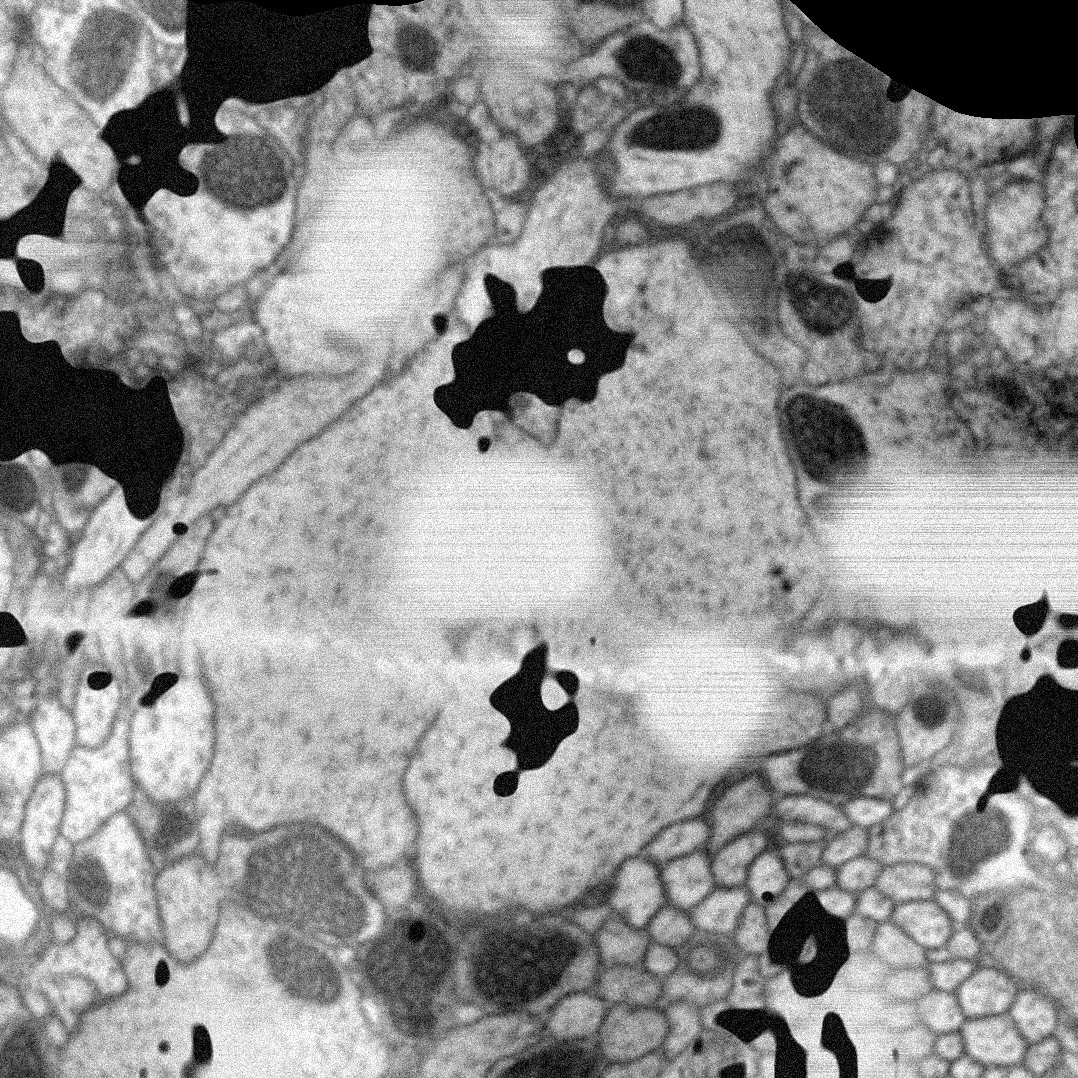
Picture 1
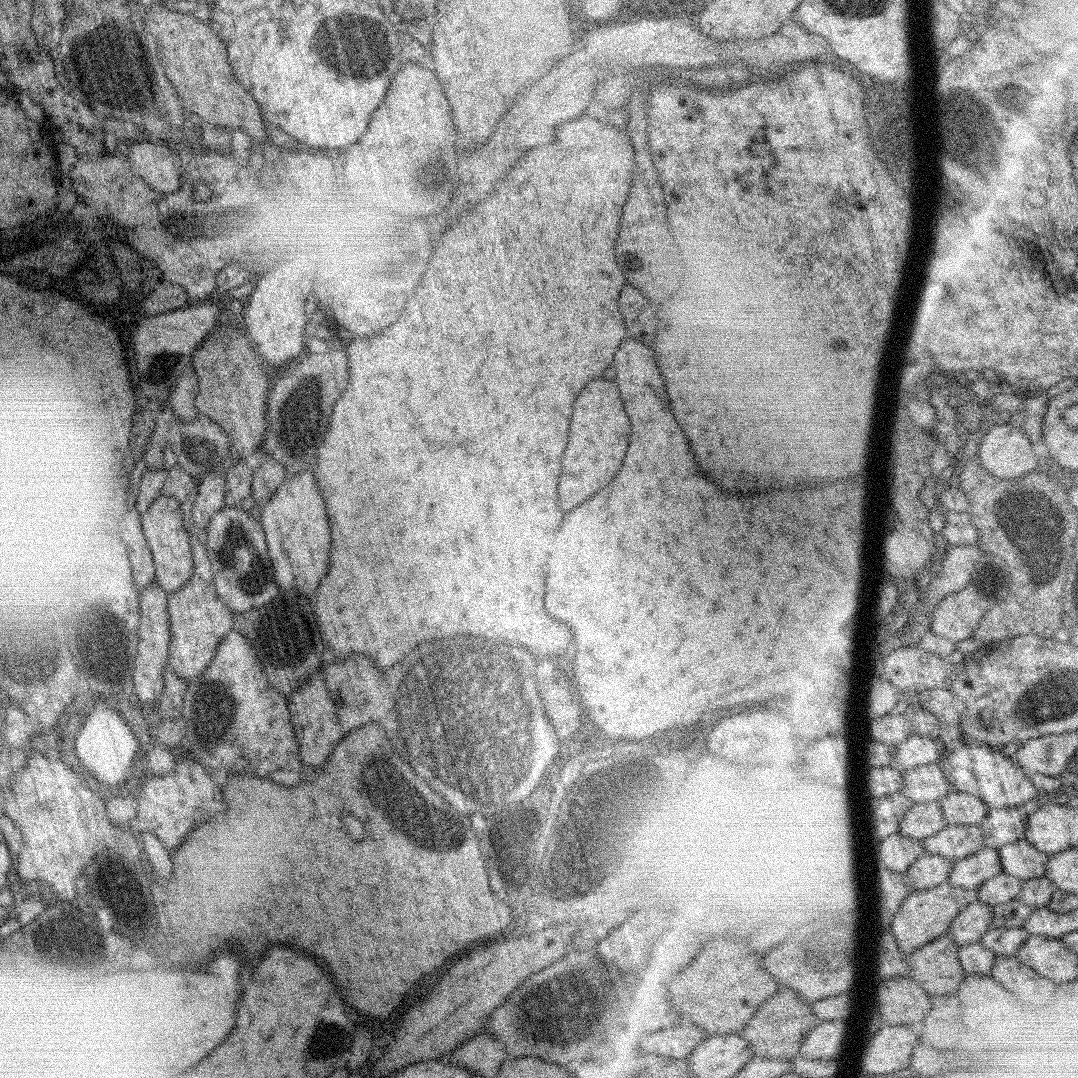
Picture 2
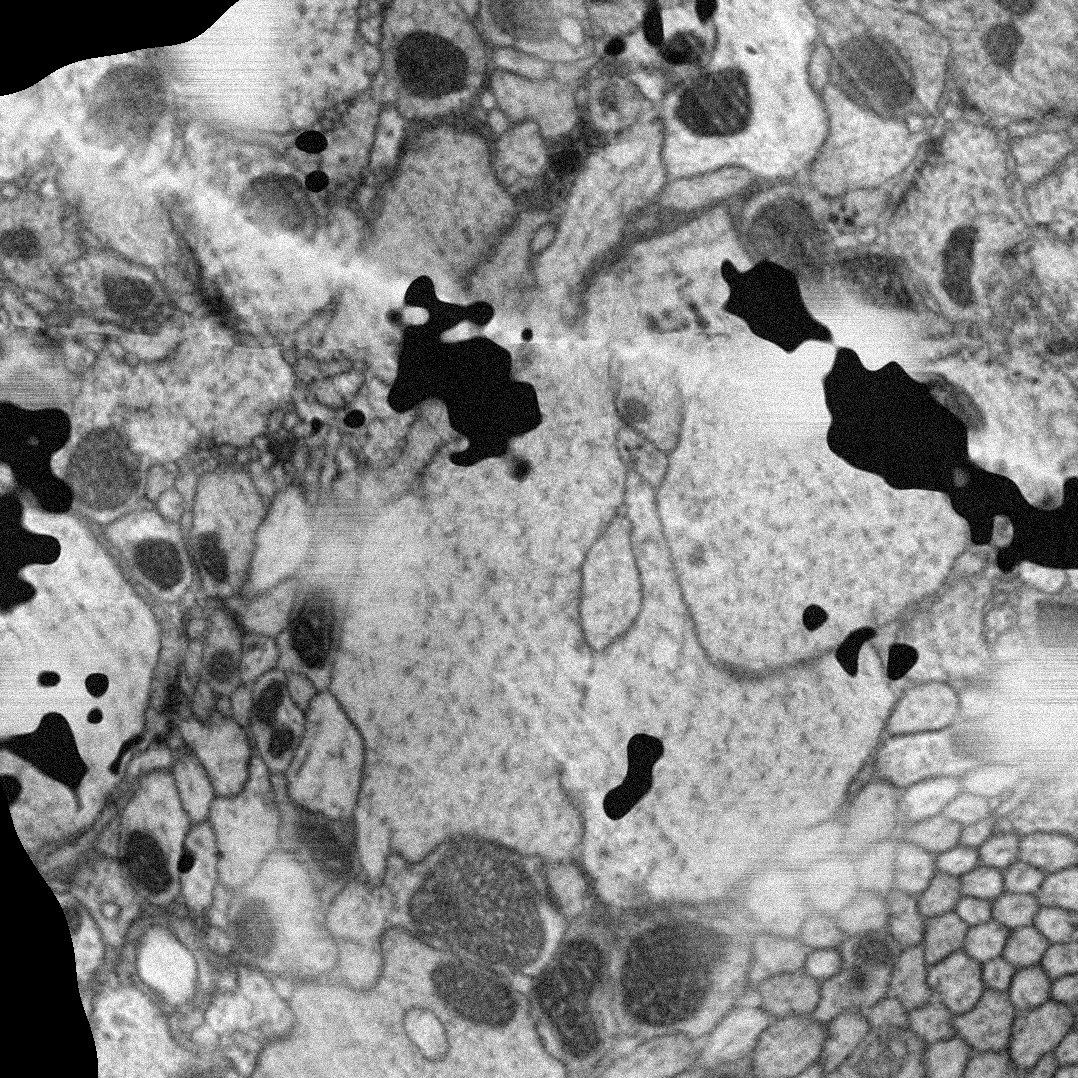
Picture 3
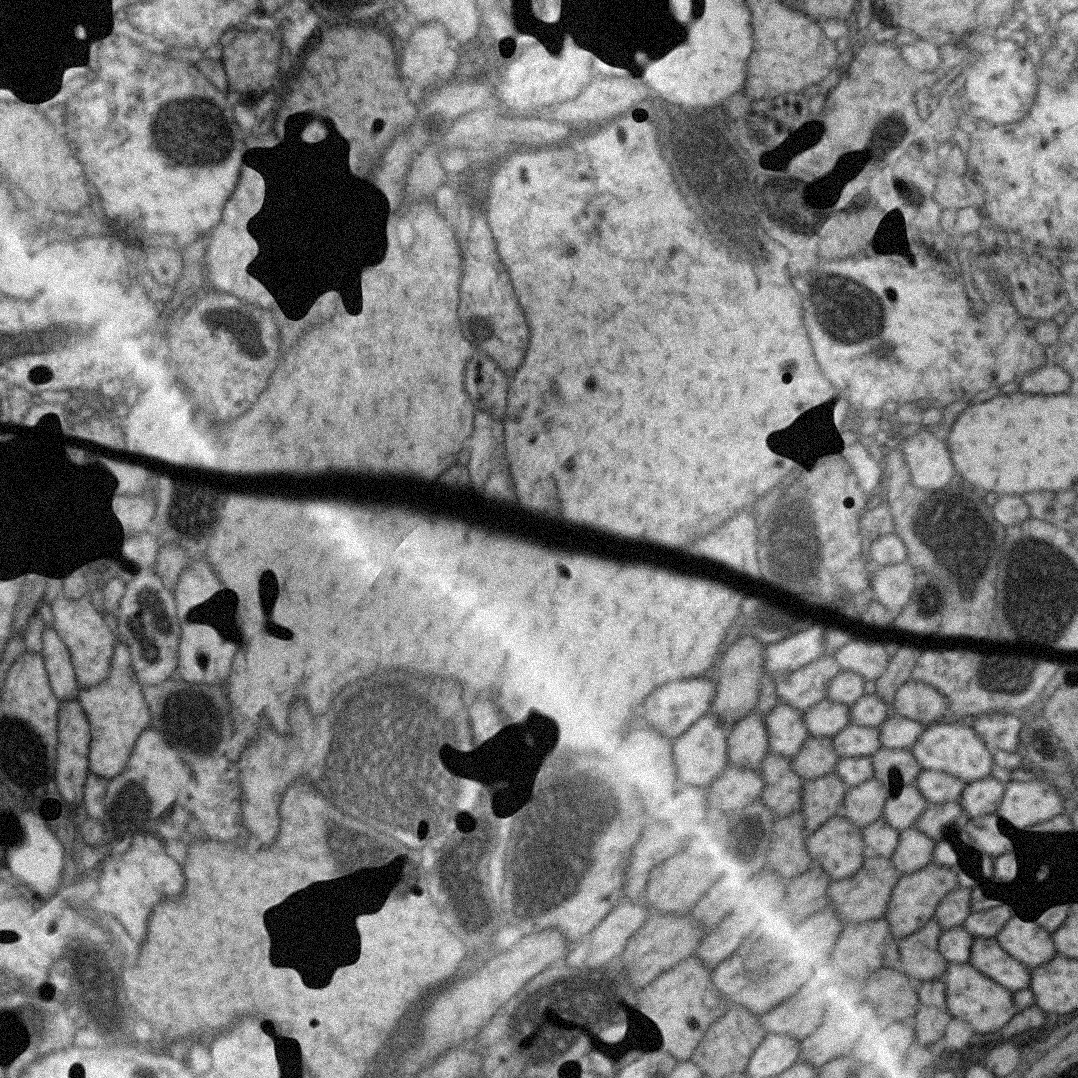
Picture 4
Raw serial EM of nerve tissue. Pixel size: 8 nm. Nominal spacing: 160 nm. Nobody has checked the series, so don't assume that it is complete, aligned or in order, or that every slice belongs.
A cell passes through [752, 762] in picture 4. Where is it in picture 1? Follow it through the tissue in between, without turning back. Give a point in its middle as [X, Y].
[729, 867]

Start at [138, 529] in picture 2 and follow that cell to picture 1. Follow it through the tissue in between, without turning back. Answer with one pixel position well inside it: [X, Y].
[54, 727]

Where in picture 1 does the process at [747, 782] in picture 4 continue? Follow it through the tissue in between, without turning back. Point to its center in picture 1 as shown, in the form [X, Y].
[720, 913]

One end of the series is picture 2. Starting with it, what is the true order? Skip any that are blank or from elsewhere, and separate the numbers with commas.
2, 4, 3, 1

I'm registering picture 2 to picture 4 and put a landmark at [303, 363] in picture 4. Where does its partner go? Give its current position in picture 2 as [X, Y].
[447, 280]

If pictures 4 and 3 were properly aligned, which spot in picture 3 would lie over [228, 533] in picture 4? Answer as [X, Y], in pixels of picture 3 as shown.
[352, 648]

